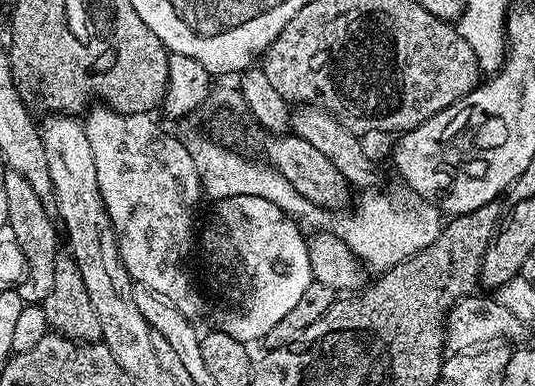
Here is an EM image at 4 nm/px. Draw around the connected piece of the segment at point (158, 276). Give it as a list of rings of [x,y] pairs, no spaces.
[[[109,107],[101,108],[91,108],[85,114],[84,124],[88,143],[92,143],[92,159],[96,159],[96,179],[100,183],[102,202],[118,240],[120,259],[135,285],[143,285],[164,295],[164,299],[171,301],[183,315],[197,318],[202,309],[202,297],[186,270],[190,244],[196,241],[194,212],[198,209],[198,200],[204,197],[196,163],[192,163],[192,155],[185,144],[181,140],[178,142],[172,134],[165,133],[153,121],[155,118],[151,114],[118,113]]]

